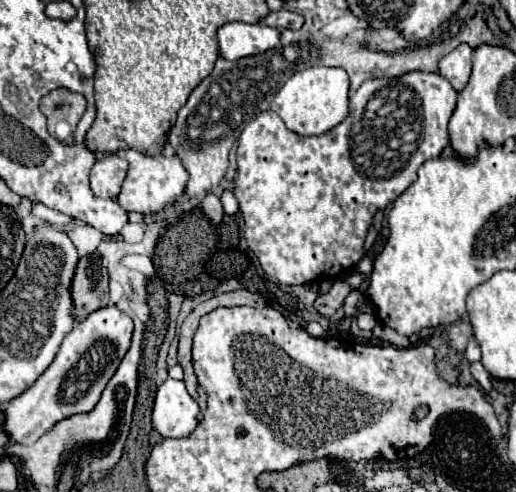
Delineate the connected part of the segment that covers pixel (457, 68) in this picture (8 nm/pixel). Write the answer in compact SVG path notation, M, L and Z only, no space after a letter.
M459 44L453 52L441 58L439 74L445 76L455 90L463 90L471 76L471 58L473 58L473 48L467 44Z

